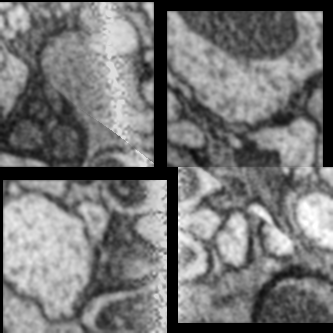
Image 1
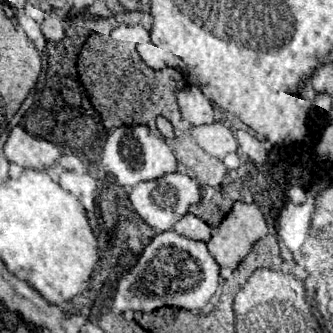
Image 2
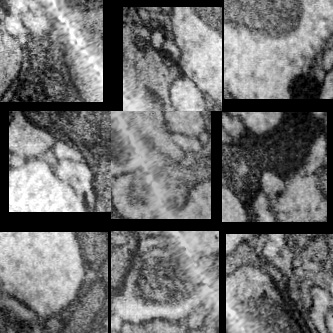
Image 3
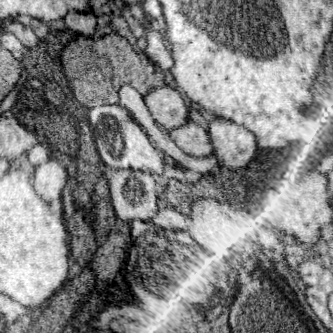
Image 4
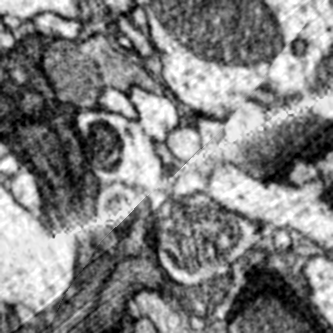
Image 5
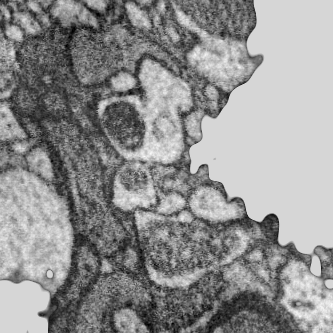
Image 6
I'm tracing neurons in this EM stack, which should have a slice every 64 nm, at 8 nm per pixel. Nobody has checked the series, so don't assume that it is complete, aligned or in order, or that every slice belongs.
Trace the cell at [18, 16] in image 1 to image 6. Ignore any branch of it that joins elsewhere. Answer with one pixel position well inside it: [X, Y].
[30, 24]

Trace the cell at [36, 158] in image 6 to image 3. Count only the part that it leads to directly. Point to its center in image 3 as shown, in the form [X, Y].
[80, 175]

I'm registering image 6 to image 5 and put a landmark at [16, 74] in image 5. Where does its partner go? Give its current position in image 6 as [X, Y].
[42, 63]

